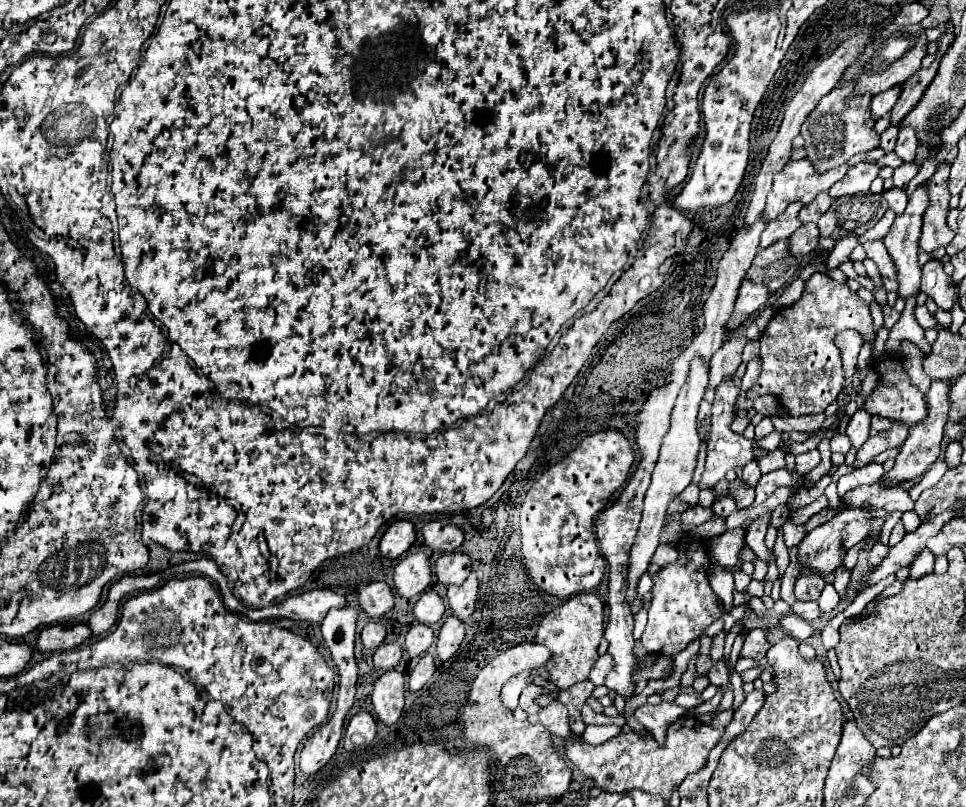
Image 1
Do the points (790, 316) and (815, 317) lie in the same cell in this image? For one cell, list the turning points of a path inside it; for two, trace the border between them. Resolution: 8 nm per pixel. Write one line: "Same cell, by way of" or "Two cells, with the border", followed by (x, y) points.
Same cell, by way of (806, 315)

